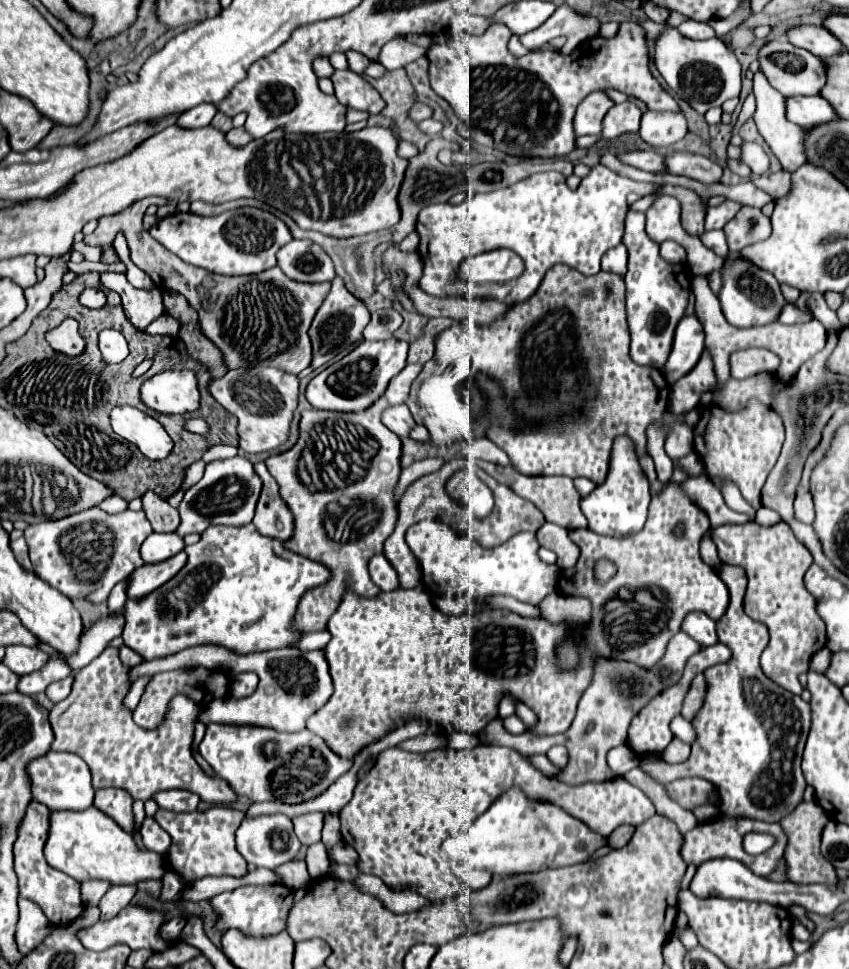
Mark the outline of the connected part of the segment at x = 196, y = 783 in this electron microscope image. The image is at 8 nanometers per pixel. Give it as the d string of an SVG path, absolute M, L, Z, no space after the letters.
M108 646L96 660L74 676L70 696L58 702L50 712L50 724L56 736L52 750L80 756L90 766L96 790L122 788L134 800L148 800L162 790L182 788L198 794L204 802L214 806L234 804L236 794L232 788L222 778L206 776L190 754L200 708L186 696L176 696L160 728L140 728L132 720L132 712L122 706L122 700L130 690L128 670L130 668L120 662L118 650Z

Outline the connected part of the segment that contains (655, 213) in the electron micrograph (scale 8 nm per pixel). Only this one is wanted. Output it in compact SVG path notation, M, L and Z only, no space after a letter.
M662 196L662 200L652 204L652 208L646 212L648 236L658 244L664 240L676 240L688 250L690 240L694 240L694 236L686 234L680 226L680 212L680 200L676 200L674 196Z

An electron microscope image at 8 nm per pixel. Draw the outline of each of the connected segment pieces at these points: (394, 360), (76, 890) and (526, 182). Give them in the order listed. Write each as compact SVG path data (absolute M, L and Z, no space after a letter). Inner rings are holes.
M390 338L384 342L360 342L350 354L322 370L306 388L306 400L316 410L362 412L370 408L388 388L390 380L404 370L408 358L408 342Z
M36 800L28 804L24 820L18 828L18 840L14 842L14 872L18 876L20 898L36 902L54 926L66 926L72 924L82 914L84 906L80 900L80 882L76 882L72 876L66 876L62 870L52 868L46 862L44 844L50 832L50 814L52 810Z
M596 164L596 166L590 168L590 174L588 174L586 178L582 178L582 182L580 182L580 186L578 186L576 190L570 190L570 188L568 188L566 178L564 178L560 172L542 172L542 174L532 174L532 176L528 176L528 178L516 182L516 184L510 184L510 186L506 186L506 188L498 188L498 190L492 190L492 192L474 194L472 198L466 198L466 200L460 204L450 204L449 202L429 204L420 211L416 225L417 232L420 232L420 256L422 256L422 262L424 262L424 276L420 278L420 288L422 288L426 294L430 294L430 296L466 296L466 294L474 294L476 298L494 298L494 300L506 302L506 304L510 304L510 306L516 306L516 304L520 304L520 302L526 302L530 296L534 296L534 292L536 292L538 286L542 284L544 274L546 274L554 264L568 264L570 268L576 268L578 272L582 272L582 274L586 274L586 276L598 274L598 272L600 272L600 260L602 260L602 256L604 256L610 248L614 248L614 246L618 246L618 244L622 242L622 236L624 236L624 216L626 216L626 212L628 212L626 196L628 196L630 192L640 194L640 196L646 196L646 194L654 194L654 192L660 190L660 188L662 188L662 184L638 182L638 180L632 180L632 178L628 178L628 176L622 176L622 174L614 172L614 170L610 170L610 168L604 166L604 164ZM452 276L458 276L458 280L462 280L462 282L472 282L472 284L476 284L476 286L478 286L478 284L488 284L488 282L510 282L510 280L516 280L518 276L520 276L520 280L516 280L516 282L512 282L512 284L498 284L498 286L502 286L500 290L480 290L480 292L472 292L472 290L466 290L466 284L456 284L456 280L452 280Z

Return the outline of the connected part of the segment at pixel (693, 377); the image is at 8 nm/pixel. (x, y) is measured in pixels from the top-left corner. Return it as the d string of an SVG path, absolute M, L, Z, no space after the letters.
M704 352L696 368L670 388L670 406L668 406L670 412L680 416L684 412L694 410L698 406L700 394L712 390L714 382L716 378L712 372L712 358L708 356L708 352Z

